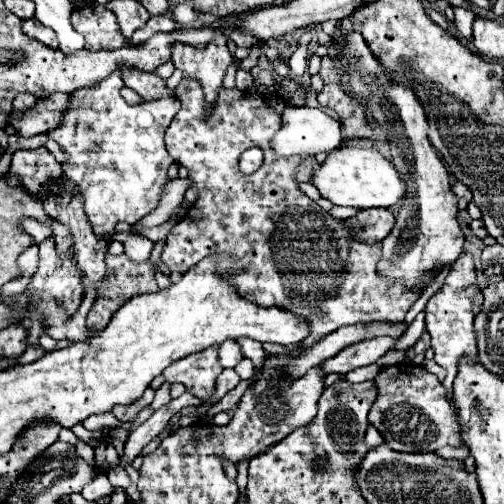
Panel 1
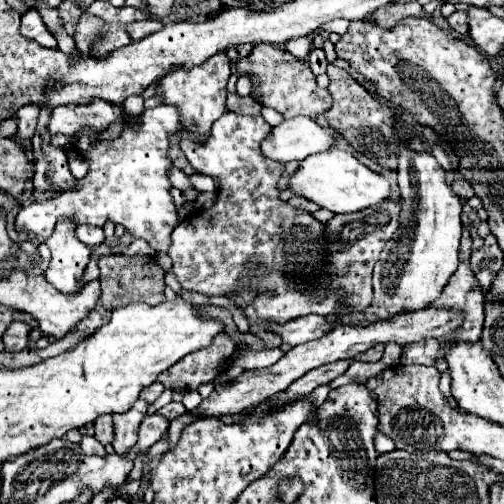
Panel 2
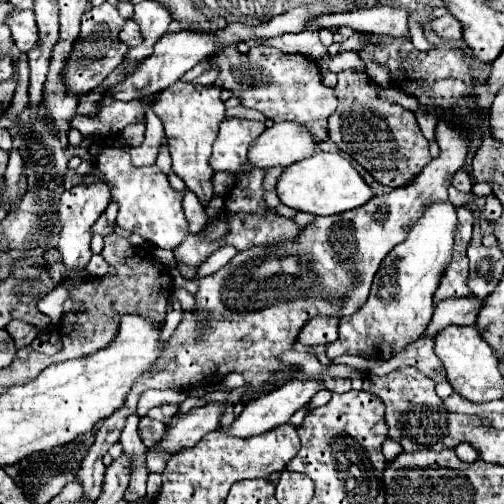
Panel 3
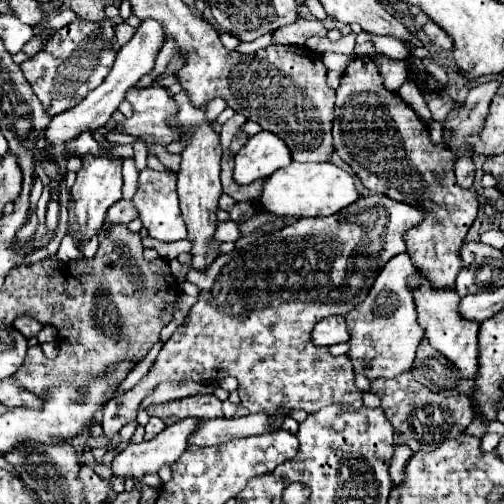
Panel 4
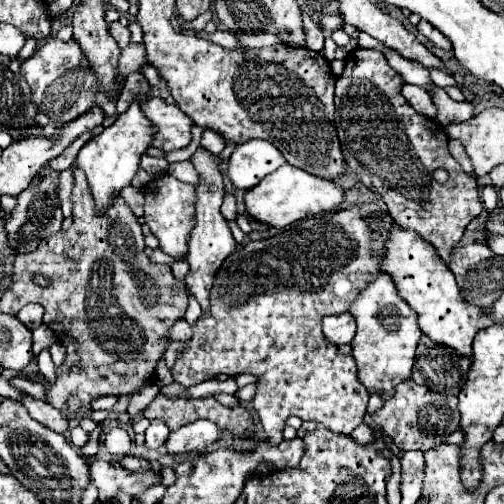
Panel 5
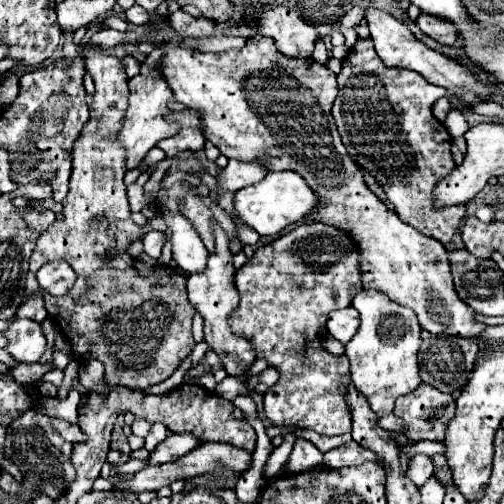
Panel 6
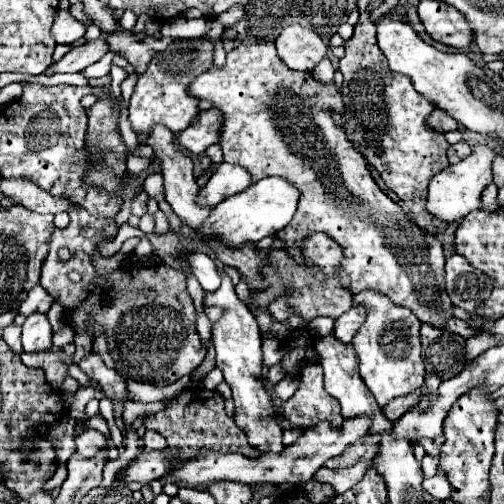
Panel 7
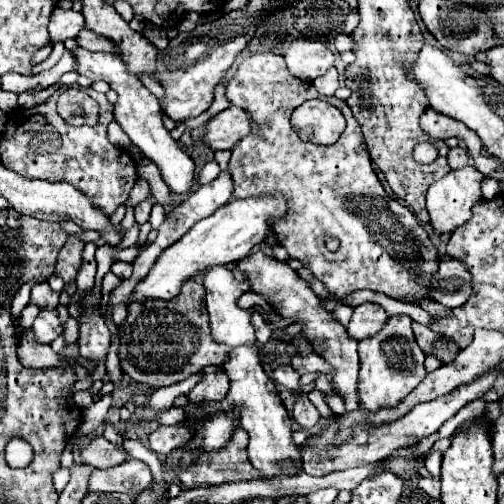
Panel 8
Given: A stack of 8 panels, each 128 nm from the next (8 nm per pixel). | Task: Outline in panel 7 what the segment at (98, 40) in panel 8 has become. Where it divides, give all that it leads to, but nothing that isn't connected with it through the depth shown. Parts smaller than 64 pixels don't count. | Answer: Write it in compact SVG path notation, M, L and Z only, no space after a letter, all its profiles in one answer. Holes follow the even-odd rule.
M120 32L120 34L106 34L102 36L104 42L108 44L108 48L112 52L118 52L120 56L124 56L136 70L138 76L142 76L152 60L152 54L154 52L160 52L168 46L172 46L176 40L172 38L152 38L152 36L146 36L146 38L136 38L132 32Z

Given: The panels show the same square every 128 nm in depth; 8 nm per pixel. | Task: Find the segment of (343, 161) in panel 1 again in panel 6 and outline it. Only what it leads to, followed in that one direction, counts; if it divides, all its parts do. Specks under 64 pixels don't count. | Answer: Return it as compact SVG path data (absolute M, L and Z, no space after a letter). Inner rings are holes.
M268 172L262 182L234 194L234 214L242 224L256 230L260 236L274 236L286 226L300 222L308 212L312 212L316 202L316 194L296 172Z

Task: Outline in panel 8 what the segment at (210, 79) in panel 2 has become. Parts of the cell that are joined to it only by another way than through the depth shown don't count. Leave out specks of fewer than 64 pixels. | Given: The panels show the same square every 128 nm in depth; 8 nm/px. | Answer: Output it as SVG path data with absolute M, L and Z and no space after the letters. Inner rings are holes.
M248 346L234 348L234 352L230 354L230 360L224 364L224 370L230 378L228 396L220 401L189 402L184 407L186 419L196 418L192 421L200 421L209 414L212 415L219 410L228 410L228 408L234 408L236 404L242 404L240 426L250 436L250 444L248 444L250 464L260 472L260 476L294 476L294 474L300 474L302 466L298 470L288 468L288 472L280 472L280 468L276 468L276 464L280 460L292 460L294 464L300 464L300 450L292 442L292 420L288 416L288 410L284 408L284 402L280 400L280 394L278 394L274 382L262 370L258 350L248 348Z

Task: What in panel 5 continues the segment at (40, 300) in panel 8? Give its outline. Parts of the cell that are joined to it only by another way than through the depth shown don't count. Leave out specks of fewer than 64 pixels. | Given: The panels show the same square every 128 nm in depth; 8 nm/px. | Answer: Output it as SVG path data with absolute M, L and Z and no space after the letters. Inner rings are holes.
M28 304L24 306L18 314L22 324L26 324L30 330L36 330L42 324L42 316L44 316L44 308L40 304Z

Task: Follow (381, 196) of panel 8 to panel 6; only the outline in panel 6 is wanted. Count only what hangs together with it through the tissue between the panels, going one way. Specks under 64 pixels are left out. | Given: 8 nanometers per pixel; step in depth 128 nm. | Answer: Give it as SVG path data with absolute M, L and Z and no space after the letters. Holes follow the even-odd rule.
M150 18L150 22L148 22L148 32L150 32L152 36L166 36L166 38L170 38L170 42L164 44L164 50L166 50L166 58L164 58L164 66L162 66L164 78L166 78L168 86L172 88L172 92L174 92L174 96L176 96L178 102L186 104L188 108L196 108L196 110L202 112L202 132L204 132L206 140L210 140L226 158L244 160L244 162L252 162L252 160L262 158L264 164L266 164L266 168L268 168L270 172L292 170L292 172L300 174L312 190L316 190L318 204L316 204L316 208L312 210L312 218L314 218L314 222L330 224L330 226L340 228L340 230L346 230L346 232L350 232L350 234L354 236L356 246L360 248L360 270L362 270L362 286L364 286L364 288L380 290L380 292L388 294L394 302L398 302L400 306L412 308L412 310L416 312L416 316L418 316L420 326L422 326L424 330L432 332L432 334L450 334L450 336L462 336L462 338L478 338L478 334L480 334L486 326L484 326L484 324L478 324L478 322L474 320L474 310L458 298L458 294L456 294L456 290L454 290L454 282L452 282L452 274L450 274L450 264L448 264L448 252L446 252L444 244L440 244L438 240L434 240L434 238L430 238L430 236L424 236L424 234L418 232L416 228L404 224L404 222L396 216L396 212L388 210L386 204L384 204L380 198L376 198L376 194L366 186L366 182L364 182L364 178L362 178L362 172L360 172L360 166L348 156L348 150L344 148L344 144L342 144L342 140L340 140L340 134L338 134L336 124L334 124L334 118L332 118L332 114L330 114L332 102L334 102L334 98L336 98L336 94L338 94L336 74L334 74L332 70L328 70L326 66L322 66L322 64L318 64L318 62L314 62L314 60L296 60L296 58L288 58L288 56L280 54L280 52L274 48L274 40L272 40L272 38L258 36L258 34L252 36L252 38L246 42L244 48L234 48L234 50L216 52L216 54L214 54L214 52L202 54L202 52L192 52L192 50L182 48L182 46L178 44L180 38L174 34L174 30L170 28L170 22L168 22L168 20Z

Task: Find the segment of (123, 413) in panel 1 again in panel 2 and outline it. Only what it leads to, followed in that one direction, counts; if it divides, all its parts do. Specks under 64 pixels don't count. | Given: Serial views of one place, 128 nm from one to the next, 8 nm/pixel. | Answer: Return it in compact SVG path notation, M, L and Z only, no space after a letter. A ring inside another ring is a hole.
M136 400L136 404L124 412L124 414L114 414L114 450L120 456L126 456L130 452L130 448L136 444L138 440L138 426L142 422L142 418L146 416L146 408L148 404L144 400Z

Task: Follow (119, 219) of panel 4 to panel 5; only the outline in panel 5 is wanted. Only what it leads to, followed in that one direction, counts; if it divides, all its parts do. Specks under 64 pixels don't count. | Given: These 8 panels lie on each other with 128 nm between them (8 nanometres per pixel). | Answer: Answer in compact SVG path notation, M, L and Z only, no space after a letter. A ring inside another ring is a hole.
M128 186L128 188L124 188L124 192L120 192L120 196L126 200L126 204L132 208L132 212L136 216L142 216L142 206L144 206L144 192L142 190Z

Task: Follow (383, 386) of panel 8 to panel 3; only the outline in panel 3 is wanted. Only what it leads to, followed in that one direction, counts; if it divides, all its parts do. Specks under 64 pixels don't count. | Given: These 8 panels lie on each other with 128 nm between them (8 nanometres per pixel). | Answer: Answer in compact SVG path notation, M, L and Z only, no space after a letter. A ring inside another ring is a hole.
M434 202L424 216L412 226L408 238L398 244L380 264L368 302L352 316L340 318L340 338L328 346L328 358L354 354L374 360L390 360L410 342L418 340L432 320L432 296L440 276L452 258L456 212L450 202Z

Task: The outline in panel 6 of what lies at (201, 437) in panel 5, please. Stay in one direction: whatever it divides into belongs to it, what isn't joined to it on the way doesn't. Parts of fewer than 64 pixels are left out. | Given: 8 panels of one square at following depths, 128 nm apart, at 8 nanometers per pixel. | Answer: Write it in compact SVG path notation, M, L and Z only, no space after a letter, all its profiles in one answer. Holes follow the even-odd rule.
M170 434L162 444L156 446L156 450L148 456L148 466L152 464L166 464L166 462L176 462L180 456L188 454L194 450L200 442L196 440L194 434Z

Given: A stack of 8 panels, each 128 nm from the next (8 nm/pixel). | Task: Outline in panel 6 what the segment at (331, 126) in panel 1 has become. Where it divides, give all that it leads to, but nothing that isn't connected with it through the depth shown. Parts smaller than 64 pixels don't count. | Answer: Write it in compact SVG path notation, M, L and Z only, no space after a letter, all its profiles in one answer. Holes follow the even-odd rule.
M228 160L228 166L222 168L222 172L218 176L216 192L218 194L238 192L240 188L260 182L266 174L268 174L268 170L264 168L264 162L260 162L260 160L252 162L252 164L240 162L240 160Z

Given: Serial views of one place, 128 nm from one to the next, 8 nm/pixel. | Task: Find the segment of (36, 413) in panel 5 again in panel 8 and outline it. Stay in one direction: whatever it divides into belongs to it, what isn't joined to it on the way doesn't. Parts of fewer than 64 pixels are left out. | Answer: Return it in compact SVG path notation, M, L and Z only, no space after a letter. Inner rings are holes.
M98 436L86 450L82 450L80 458L84 464L90 464L94 468L112 468L124 464L128 460L128 452L122 446L110 444L104 436Z

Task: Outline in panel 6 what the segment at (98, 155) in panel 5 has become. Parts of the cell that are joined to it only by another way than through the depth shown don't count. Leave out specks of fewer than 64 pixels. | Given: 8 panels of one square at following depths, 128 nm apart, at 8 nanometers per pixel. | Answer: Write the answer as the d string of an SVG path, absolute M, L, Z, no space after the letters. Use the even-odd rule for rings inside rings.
M154 48L152 54L146 58L146 62L140 66L140 74L130 80L130 106L128 106L124 126L122 126L120 138L118 138L128 152L128 158L126 158L128 170L136 168L138 162L146 156L146 152L152 146L156 146L156 142L170 138L170 136L174 136L176 130L180 130L180 126L176 122L166 120L168 112L172 112L168 108L168 104L174 102L174 96L172 96L172 90L168 88L164 76L160 76L160 56L164 56L164 52L160 52L160 48Z

